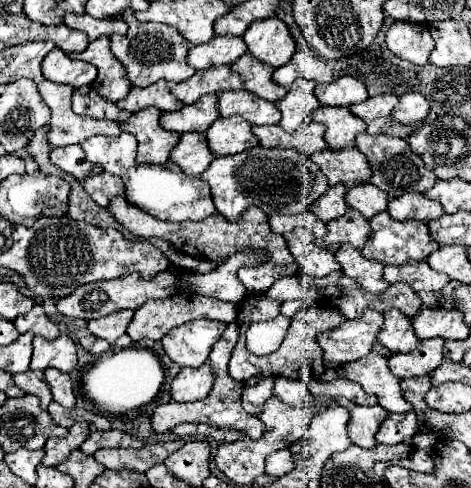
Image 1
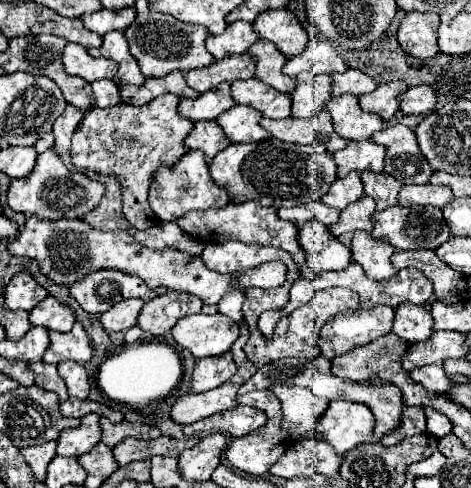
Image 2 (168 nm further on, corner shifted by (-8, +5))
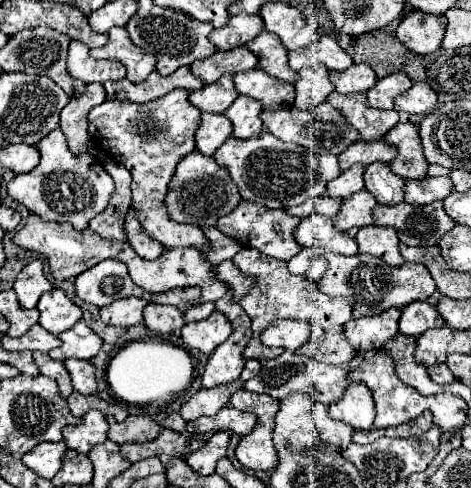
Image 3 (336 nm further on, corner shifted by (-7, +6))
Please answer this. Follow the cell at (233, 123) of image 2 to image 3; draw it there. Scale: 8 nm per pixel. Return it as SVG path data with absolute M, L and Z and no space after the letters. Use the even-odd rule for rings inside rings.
M239 95L233 101L233 105L225 111L229 121L233 123L233 137L249 139L259 131L263 131L263 123L259 119L261 111L263 111L261 101L247 95Z

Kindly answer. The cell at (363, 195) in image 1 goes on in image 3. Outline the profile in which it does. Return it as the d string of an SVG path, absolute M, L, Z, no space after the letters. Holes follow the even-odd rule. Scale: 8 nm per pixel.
M371 163L365 169L365 189L381 203L395 205L405 199L405 181L397 177L387 163Z

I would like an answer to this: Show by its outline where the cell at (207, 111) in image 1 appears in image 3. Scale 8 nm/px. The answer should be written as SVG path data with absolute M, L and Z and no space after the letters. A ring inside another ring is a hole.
M223 75L219 81L189 93L189 101L203 113L225 113L225 109L239 97L233 75Z

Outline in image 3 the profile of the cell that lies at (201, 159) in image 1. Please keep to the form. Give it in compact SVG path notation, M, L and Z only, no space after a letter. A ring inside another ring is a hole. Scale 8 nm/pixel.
M201 113L201 125L195 133L197 141L197 151L203 155L213 155L219 145L231 137L233 125L225 115L211 115L211 113Z

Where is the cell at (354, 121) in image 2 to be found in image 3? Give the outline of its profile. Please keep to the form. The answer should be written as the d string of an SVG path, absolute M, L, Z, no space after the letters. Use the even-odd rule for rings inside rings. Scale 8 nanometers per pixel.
M331 93L327 97L327 103L335 105L343 113L347 123L359 131L363 141L381 139L399 121L399 113L395 109L381 111L369 107L367 97L363 93Z

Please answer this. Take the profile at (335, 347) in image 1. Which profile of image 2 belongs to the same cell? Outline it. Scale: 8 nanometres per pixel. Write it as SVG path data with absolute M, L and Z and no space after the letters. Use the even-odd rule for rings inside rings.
M376 306L372 310L356 308L334 316L322 326L320 348L322 356L332 360L338 354L352 350L354 346L368 344L388 332L392 332L394 308Z

